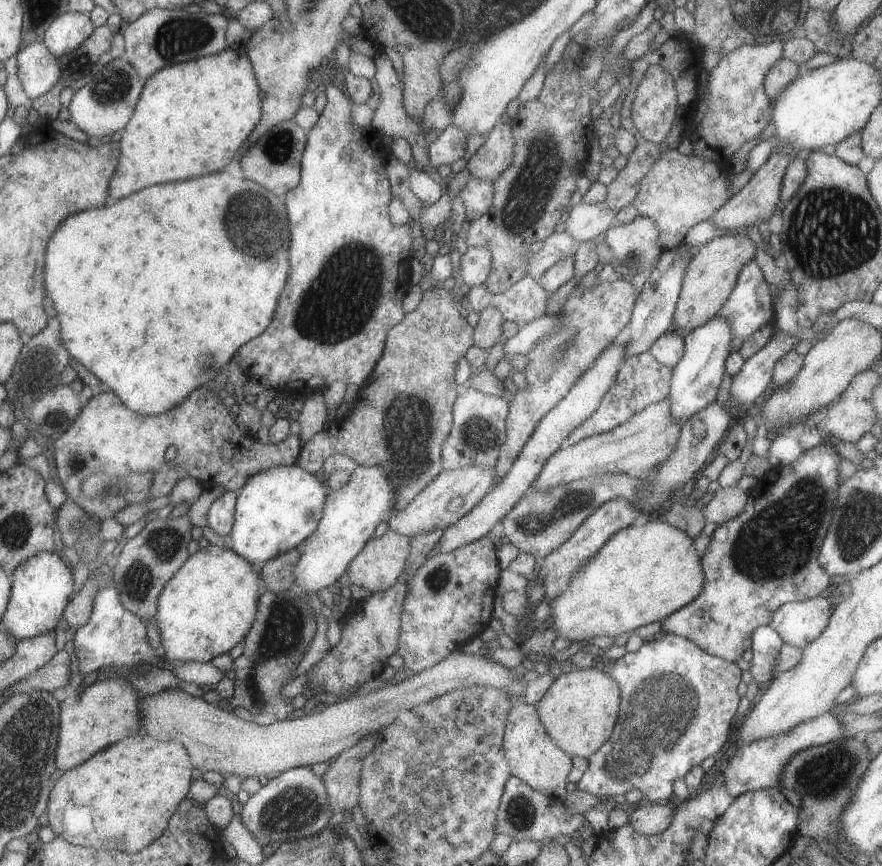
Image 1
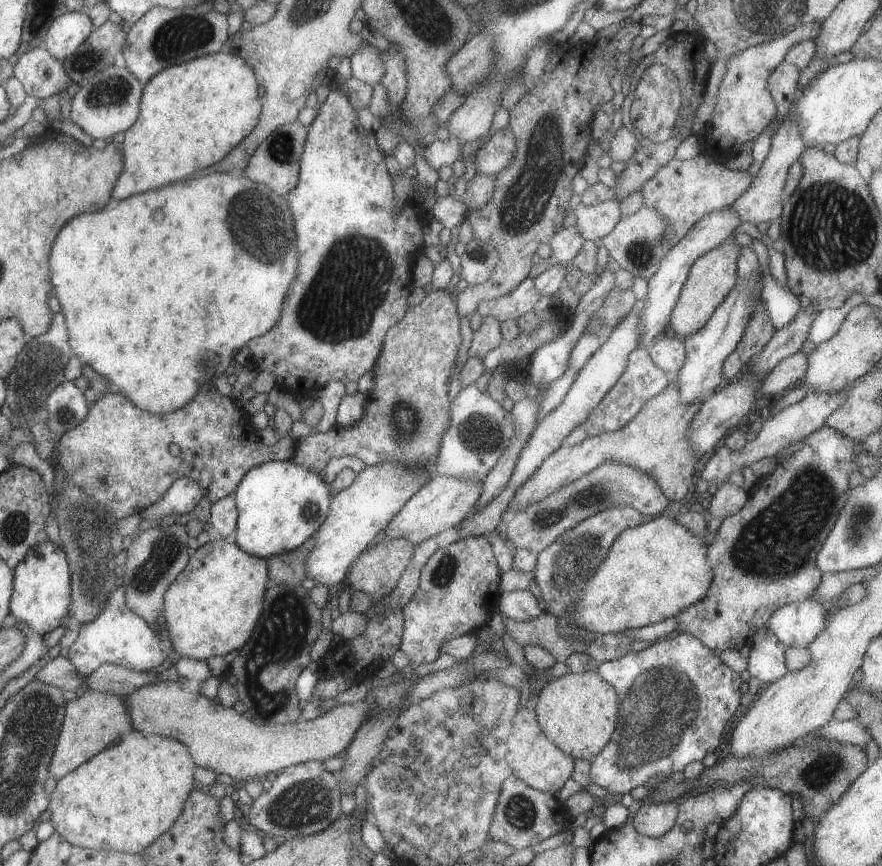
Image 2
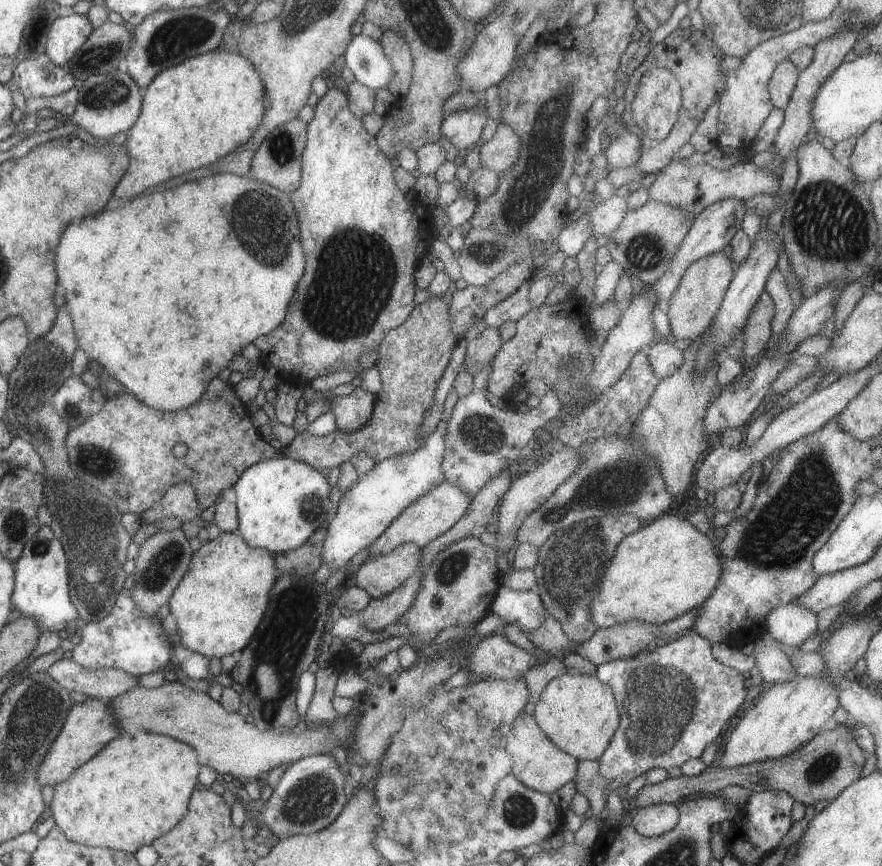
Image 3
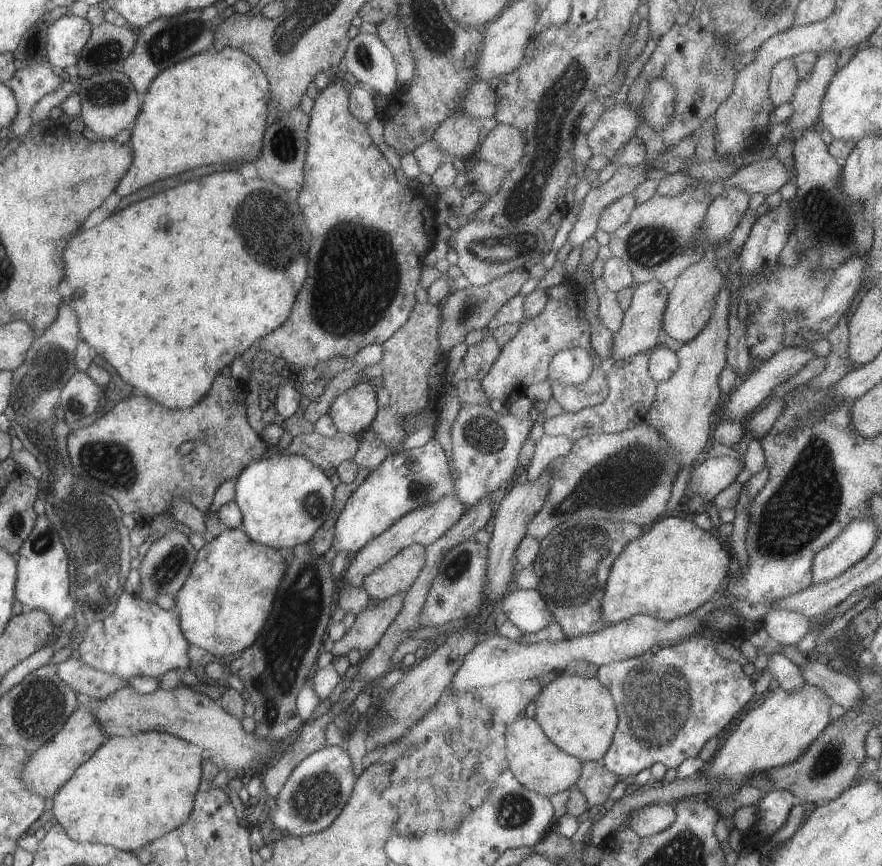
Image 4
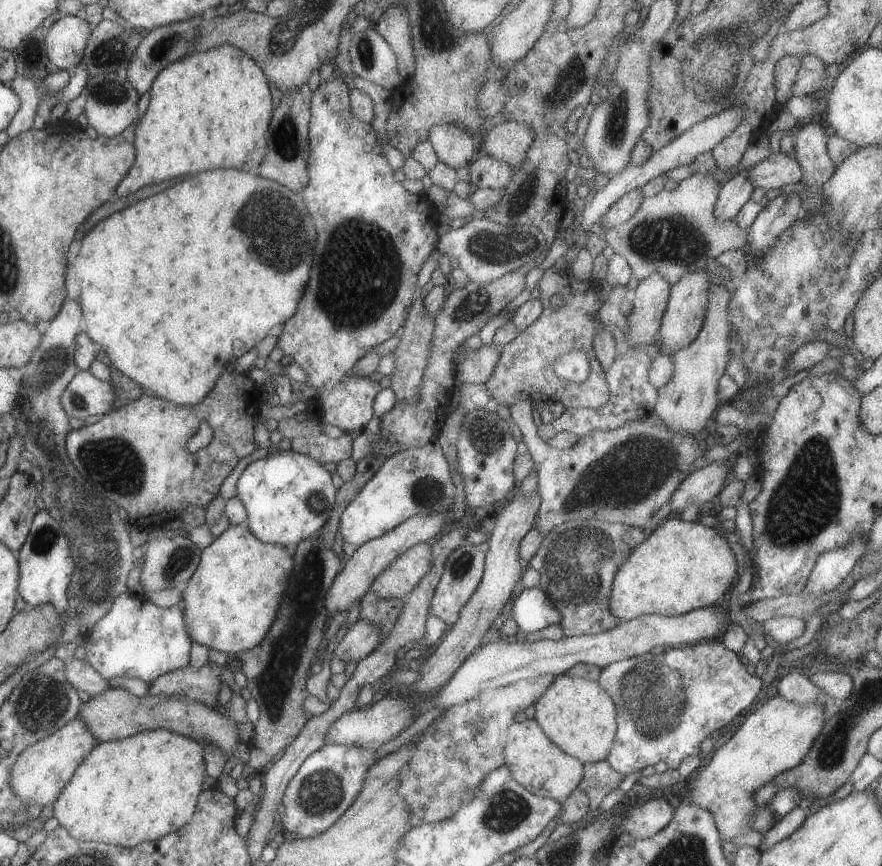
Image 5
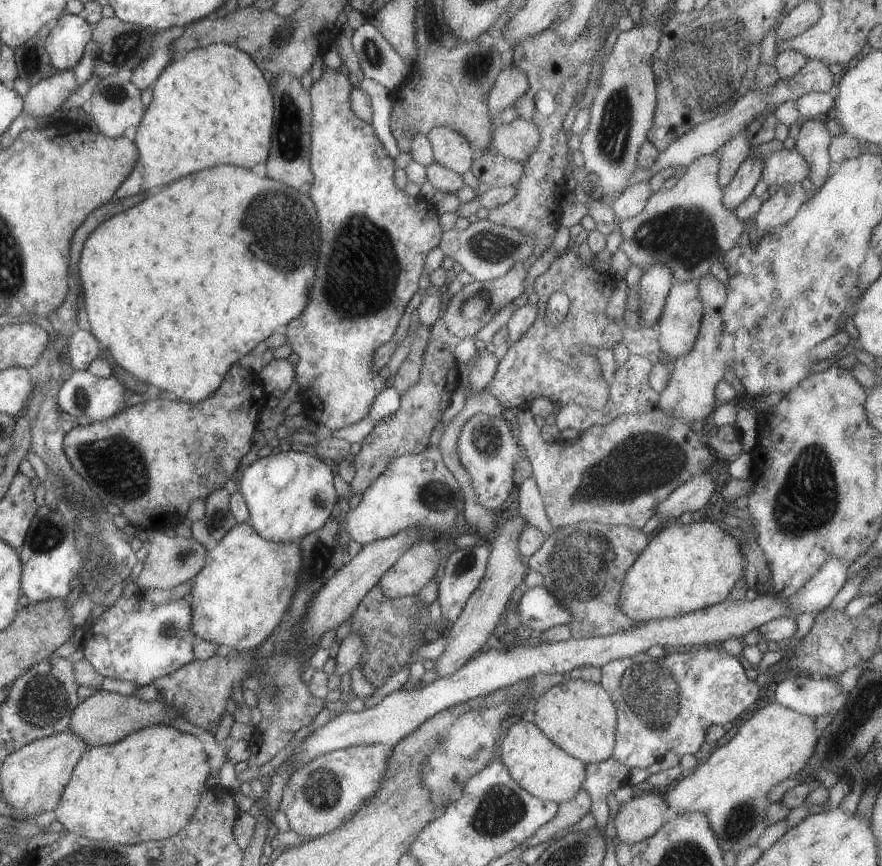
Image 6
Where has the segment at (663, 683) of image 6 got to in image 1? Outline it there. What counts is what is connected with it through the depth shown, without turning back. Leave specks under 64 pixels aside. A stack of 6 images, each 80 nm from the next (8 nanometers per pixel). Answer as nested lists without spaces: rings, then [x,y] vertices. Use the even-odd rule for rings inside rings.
[[[667,633],[644,642],[635,652],[608,661],[601,668],[620,688],[618,717],[611,736],[586,759],[587,770],[576,782],[576,788],[597,798],[615,796],[619,801],[631,788],[637,788],[649,803],[672,801],[673,780],[683,777],[692,767],[715,754],[725,740],[739,702],[737,684],[741,670],[733,662],[710,655],[693,641]]]

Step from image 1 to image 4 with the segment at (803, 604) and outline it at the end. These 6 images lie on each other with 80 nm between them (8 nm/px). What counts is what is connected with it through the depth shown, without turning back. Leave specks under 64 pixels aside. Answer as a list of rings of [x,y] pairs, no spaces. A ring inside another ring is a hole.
[[[769,610],[762,627],[769,640],[781,645],[794,645],[809,632],[810,619],[789,610]]]

